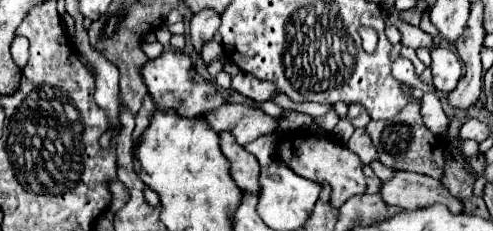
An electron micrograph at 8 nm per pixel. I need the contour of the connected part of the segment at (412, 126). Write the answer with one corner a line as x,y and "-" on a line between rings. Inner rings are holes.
412,101
410,105
402,107
402,111
388,119
388,121
370,121
366,125
368,135
372,137
372,143
378,151
378,159
388,165
394,167
398,171
414,171
420,175
428,175
434,179
442,179
444,175
444,139
436,137
432,131
428,131
422,123
422,115
420,115
420,105
416,101

